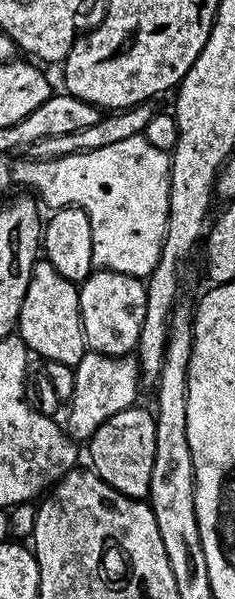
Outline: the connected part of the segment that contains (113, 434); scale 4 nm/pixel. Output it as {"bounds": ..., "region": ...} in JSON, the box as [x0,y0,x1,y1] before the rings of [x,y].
{"bounds":[88,405,156,500],"region":[[[135,405],[108,417],[88,440],[89,466],[112,489],[124,493],[130,499],[145,500],[150,493],[152,461],[156,457],[156,425],[153,414],[142,405]]]}

